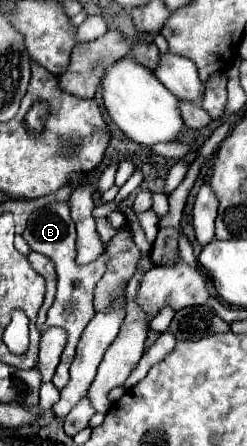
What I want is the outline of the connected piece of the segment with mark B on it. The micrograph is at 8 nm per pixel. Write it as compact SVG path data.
M52 204L52 206L42 208L40 212L36 212L22 236L34 252L40 252L40 254L52 258L52 262L56 264L58 292L56 292L56 300L54 300L52 308L48 310L48 320L42 328L58 326L58 328L64 328L68 332L68 342L66 342L66 348L62 352L62 360L60 360L56 374L54 374L54 386L64 388L70 380L68 368L74 360L76 344L78 344L86 324L94 316L94 286L106 272L108 256L106 256L106 252L102 252L102 256L98 256L90 264L84 264L84 266L76 264L76 230L74 230L74 222L70 220L68 204Z

